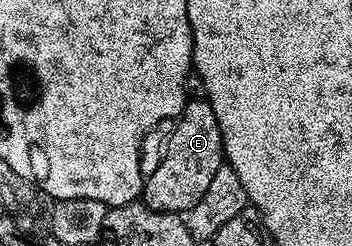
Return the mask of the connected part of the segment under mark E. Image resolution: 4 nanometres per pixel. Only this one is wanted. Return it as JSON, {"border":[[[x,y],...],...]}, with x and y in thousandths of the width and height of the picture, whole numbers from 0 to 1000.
{"border":[[[582,402],[534,407],[494,496],[469,646],[446,695],[406,740],[401,813],[435,858],[528,870],[571,813],[571,793],[582,793],[616,679],[636,663],[634,553],[628,516],[616,516],[616,467],[605,467],[605,435]]]}

